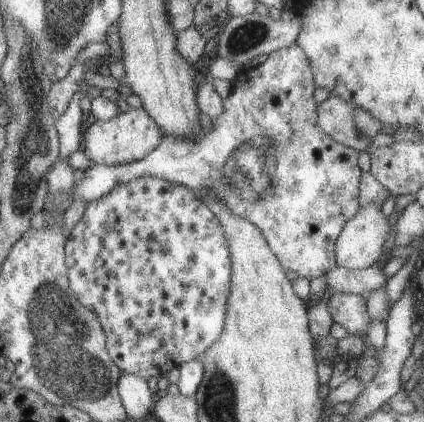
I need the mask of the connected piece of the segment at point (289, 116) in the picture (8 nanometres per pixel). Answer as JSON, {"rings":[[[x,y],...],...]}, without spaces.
{"rings":[[[296,43],[286,49],[272,51],[266,61],[256,67],[245,68],[232,84],[229,96],[223,99],[222,113],[212,119],[212,131],[203,130],[202,133],[194,133],[192,137],[174,137],[162,132],[158,147],[142,161],[115,166],[91,164],[89,169],[84,170],[84,178],[72,185],[70,199],[62,203],[52,201],[52,205],[43,207],[43,215],[60,215],[76,199],[87,205],[110,193],[115,185],[122,185],[144,175],[154,175],[172,184],[186,186],[197,194],[212,191],[218,201],[226,205],[226,209],[238,217],[244,217],[262,231],[264,239],[285,271],[290,269],[309,280],[328,273],[337,266],[336,240],[346,221],[350,221],[360,208],[359,152],[334,141],[318,125],[318,105],[314,101],[314,90],[317,87],[312,67],[306,53]]]}

